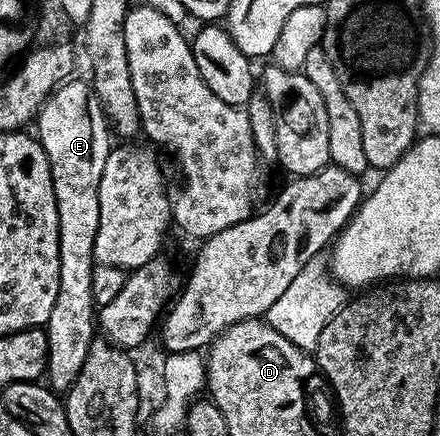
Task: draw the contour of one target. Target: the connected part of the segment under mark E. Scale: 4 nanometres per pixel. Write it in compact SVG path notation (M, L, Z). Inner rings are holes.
M78 77L56 88L38 111L36 138L41 143L50 162L52 189L56 193L56 213L60 225L60 289L56 292L56 305L52 305L52 317L48 317L46 332L46 365L49 386L55 392L65 393L76 381L84 357L96 338L96 304L94 302L94 245L96 229L100 226L100 177L104 174L104 161L112 146L112 132L102 112L100 101L94 96L89 82L81 83Z

